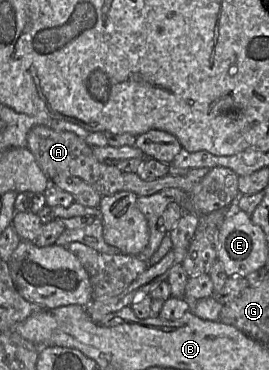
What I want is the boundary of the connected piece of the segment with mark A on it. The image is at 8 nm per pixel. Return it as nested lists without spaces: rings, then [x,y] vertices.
[[[43,125],[31,128],[27,135],[27,148],[34,155],[45,176],[50,180],[61,173],[69,173],[79,177],[101,196],[110,196],[120,191],[130,191],[137,196],[150,196],[165,188],[179,188],[191,193],[192,188],[198,182],[191,182],[185,176],[172,176],[170,174],[153,181],[142,180],[137,173],[123,172],[116,165],[107,165],[99,162],[92,152],[92,147],[84,139],[73,132],[56,131]]]

